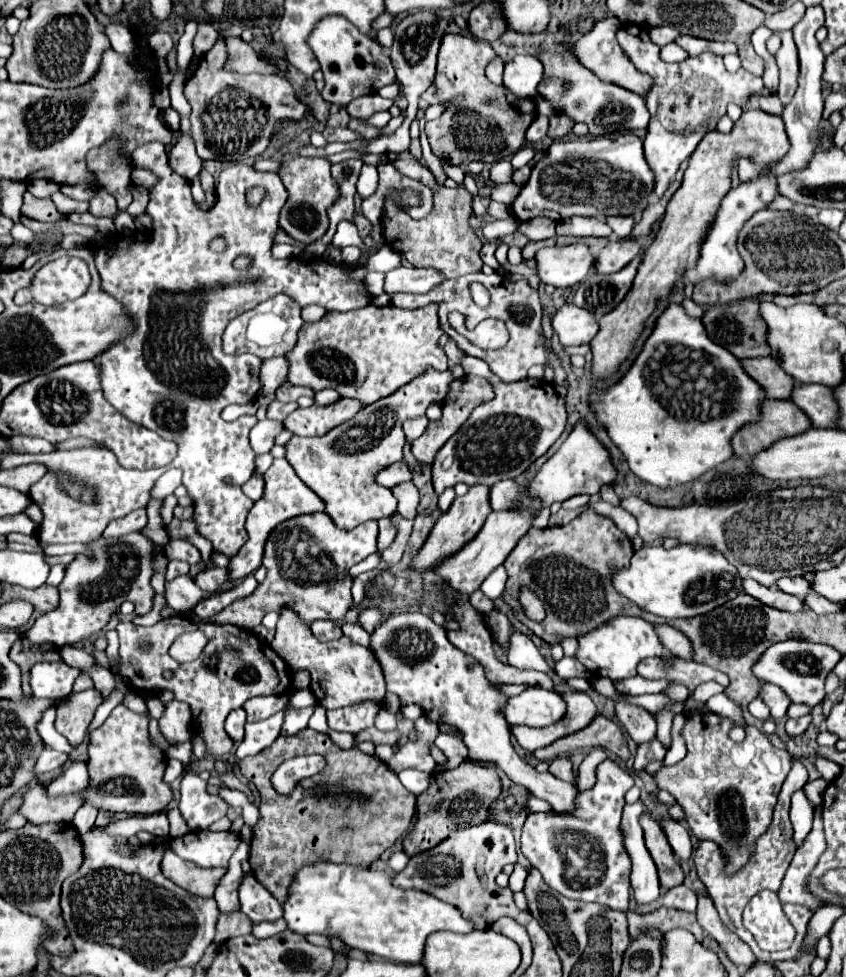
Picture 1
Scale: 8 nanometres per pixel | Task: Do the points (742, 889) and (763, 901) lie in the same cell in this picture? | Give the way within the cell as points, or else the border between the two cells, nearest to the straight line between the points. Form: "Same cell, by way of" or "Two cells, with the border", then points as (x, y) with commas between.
Two cells, with the border (777, 891), (762, 890), (748, 902), (743, 911), (744, 926), (755, 938), (755, 943), (763, 951), (768, 952), (789, 950), (795, 942), (796, 936)

